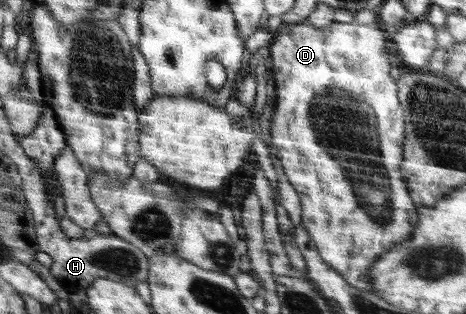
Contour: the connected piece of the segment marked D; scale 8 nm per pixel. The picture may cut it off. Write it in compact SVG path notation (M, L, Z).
M307 20L302 23L282 23L278 28L277 35L273 36L270 49L272 67L269 71L275 83L273 127L271 127L272 146L277 150L277 157L281 161L283 171L289 180L289 184L297 191L302 206L302 226L309 234L313 244L318 248L318 253L327 264L343 276L351 285L365 292L372 292L372 284L368 272L370 266L389 248L399 244L401 240L409 240L413 226L417 224L417 210L413 200L409 198L405 184L401 180L401 170L399 164L403 159L402 144L404 143L404 111L397 100L397 87L395 80L391 78L389 70L389 58L387 58L387 48L385 48L385 38L383 32L379 32L381 26L379 22L373 24L359 24L352 21L343 23L333 21L323 28L315 28Z

